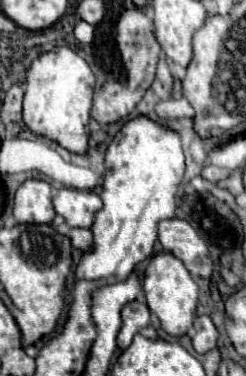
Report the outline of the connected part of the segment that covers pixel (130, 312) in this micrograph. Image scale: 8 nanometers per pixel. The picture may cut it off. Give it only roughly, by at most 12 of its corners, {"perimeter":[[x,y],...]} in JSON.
{"perimeter":[[145,303],[123,307],[123,327],[117,335],[119,349],[129,347],[135,333],[155,339],[151,311]]}

